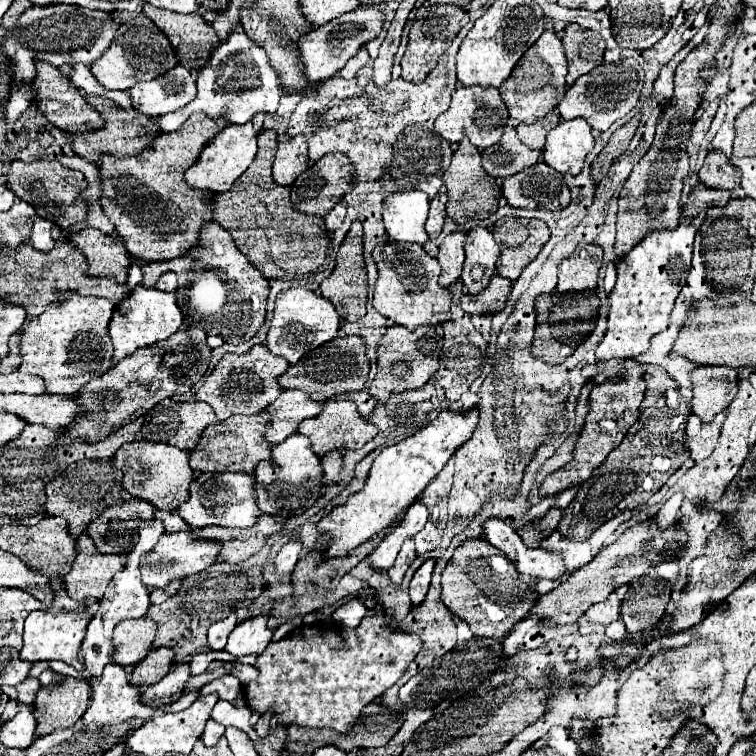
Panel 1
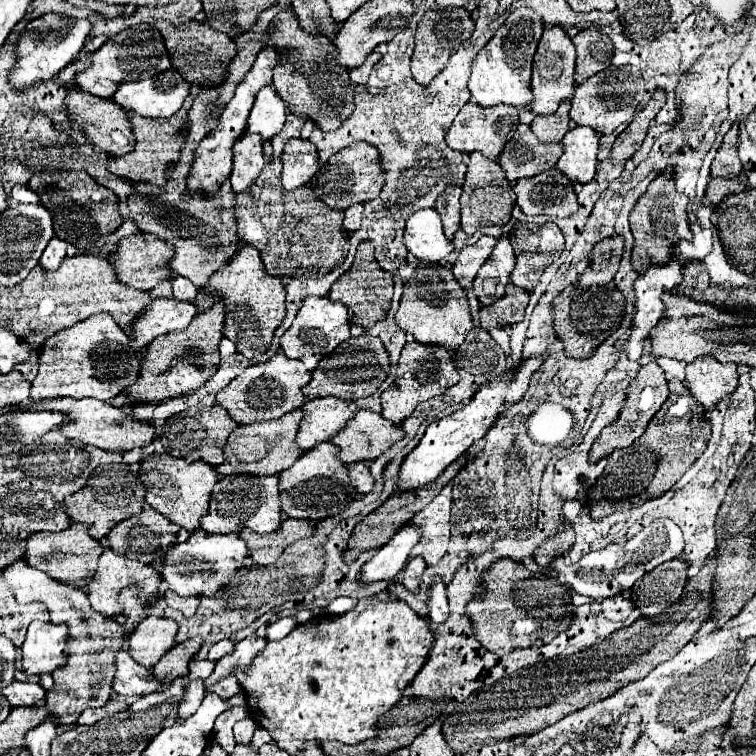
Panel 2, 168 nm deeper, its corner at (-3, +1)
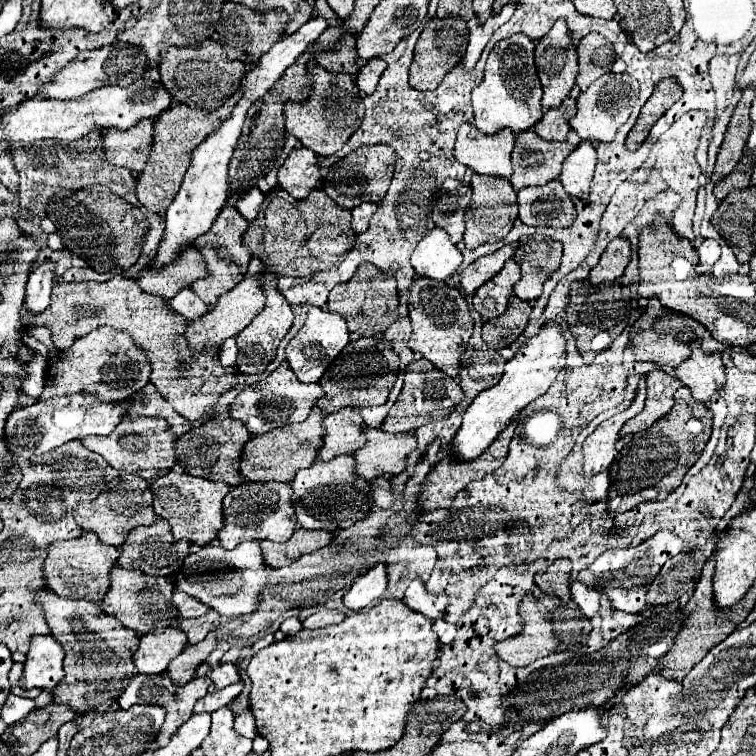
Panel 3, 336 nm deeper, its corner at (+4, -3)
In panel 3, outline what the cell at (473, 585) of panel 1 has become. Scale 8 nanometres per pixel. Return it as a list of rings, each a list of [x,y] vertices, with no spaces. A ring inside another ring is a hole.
[[[544,594],[542,598],[524,598],[522,606],[522,622],[524,622],[524,632],[520,636],[508,638],[504,642],[496,644],[496,652],[502,660],[506,660],[512,666],[528,666],[538,658],[550,656],[554,652],[562,652],[562,650],[580,650],[590,632],[592,632],[592,624],[590,620],[582,614],[582,610],[570,600],[564,602],[556,596],[548,596]]]

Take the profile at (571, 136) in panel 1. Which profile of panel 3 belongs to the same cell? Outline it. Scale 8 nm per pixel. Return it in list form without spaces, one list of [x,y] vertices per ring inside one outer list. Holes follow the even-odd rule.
[[[580,142],[578,148],[564,160],[560,182],[572,198],[586,200],[596,168],[596,150],[590,142]]]

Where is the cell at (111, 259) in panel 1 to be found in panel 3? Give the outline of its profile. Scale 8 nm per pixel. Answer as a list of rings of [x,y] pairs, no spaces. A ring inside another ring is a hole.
[[[188,248],[180,254],[180,258],[176,258],[176,262],[172,262],[170,266],[164,266],[162,270],[154,270],[154,268],[142,270],[138,284],[142,290],[150,294],[158,294],[170,300],[180,290],[190,288],[192,282],[206,278],[206,274],[208,274],[208,268],[200,252],[196,252],[196,248]]]

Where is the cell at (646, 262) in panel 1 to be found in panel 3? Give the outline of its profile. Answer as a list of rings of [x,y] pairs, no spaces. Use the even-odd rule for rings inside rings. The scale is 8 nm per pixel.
[[[702,240],[702,244],[698,246],[698,272],[700,274],[710,274],[712,266],[718,262],[720,258],[720,244],[716,240]]]

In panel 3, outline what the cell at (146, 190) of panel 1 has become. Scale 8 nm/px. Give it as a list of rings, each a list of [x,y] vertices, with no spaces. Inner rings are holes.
[[[224,206],[220,216],[216,218],[216,222],[212,224],[210,232],[206,232],[204,236],[200,236],[194,246],[196,250],[204,256],[208,268],[210,268],[210,276],[204,280],[198,280],[192,284],[192,290],[208,304],[214,306],[218,302],[218,298],[222,294],[226,294],[228,290],[232,290],[248,272],[248,264],[252,260],[252,254],[248,252],[248,248],[244,248],[244,232],[248,230],[248,220],[242,218],[242,214],[238,210],[234,210],[232,206]]]

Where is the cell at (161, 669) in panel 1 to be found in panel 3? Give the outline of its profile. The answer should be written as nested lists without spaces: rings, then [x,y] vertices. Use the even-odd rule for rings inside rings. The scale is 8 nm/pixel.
[[[210,632],[206,636],[206,640],[188,646],[178,658],[174,658],[166,670],[166,676],[172,678],[172,682],[184,686],[186,682],[190,682],[194,678],[194,672],[200,664],[206,662],[206,658],[210,656],[210,652],[216,648],[216,634]]]

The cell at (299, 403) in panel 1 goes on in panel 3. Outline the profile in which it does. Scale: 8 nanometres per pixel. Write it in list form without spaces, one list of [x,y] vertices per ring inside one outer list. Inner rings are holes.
[[[346,408],[336,414],[326,414],[324,426],[326,436],[318,452],[322,460],[330,460],[340,454],[354,454],[366,442],[366,424],[358,408]]]

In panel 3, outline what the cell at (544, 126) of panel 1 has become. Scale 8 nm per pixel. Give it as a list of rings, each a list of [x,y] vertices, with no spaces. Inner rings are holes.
[[[570,94],[562,106],[550,108],[540,124],[534,126],[534,132],[544,140],[566,140],[566,134],[570,130],[570,116],[576,114],[576,94]]]

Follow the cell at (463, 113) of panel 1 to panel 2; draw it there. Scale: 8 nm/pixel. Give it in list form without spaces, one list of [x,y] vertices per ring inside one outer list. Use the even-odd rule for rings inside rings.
[[[467,102],[459,110],[451,128],[447,130],[447,146],[453,150],[459,150],[459,152],[479,150],[483,156],[497,160],[505,142],[511,140],[511,136],[515,134],[517,124],[519,124],[519,110],[513,106],[489,106],[489,108],[485,108],[485,106]]]

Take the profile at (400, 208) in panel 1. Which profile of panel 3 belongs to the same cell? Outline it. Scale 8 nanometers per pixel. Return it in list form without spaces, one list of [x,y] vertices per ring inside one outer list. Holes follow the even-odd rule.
[[[434,228],[428,236],[424,236],[410,258],[418,276],[442,282],[458,272],[462,260],[462,252],[454,242],[450,242],[448,234],[442,228]]]

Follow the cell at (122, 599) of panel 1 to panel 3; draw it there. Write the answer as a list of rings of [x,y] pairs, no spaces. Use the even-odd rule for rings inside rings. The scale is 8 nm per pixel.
[[[160,674],[160,676],[134,676],[130,680],[130,684],[126,686],[126,690],[122,692],[122,696],[118,698],[118,704],[120,708],[130,708],[134,704],[158,704],[166,710],[166,720],[162,724],[160,730],[156,733],[155,742],[158,743],[158,746],[166,746],[172,738],[172,734],[192,716],[192,708],[194,704],[200,700],[200,696],[204,698],[206,692],[208,692],[208,686],[212,684],[210,678],[194,678],[192,682],[188,682],[186,686],[176,686],[170,678],[166,678],[166,674]]]

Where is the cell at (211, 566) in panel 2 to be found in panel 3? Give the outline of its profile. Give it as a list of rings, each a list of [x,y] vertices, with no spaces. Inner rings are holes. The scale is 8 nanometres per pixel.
[[[244,542],[236,550],[224,550],[222,546],[208,544],[198,554],[194,554],[194,574],[176,582],[176,590],[198,598],[224,616],[256,612],[264,598],[266,586],[266,566],[262,554],[256,552],[256,542]]]

